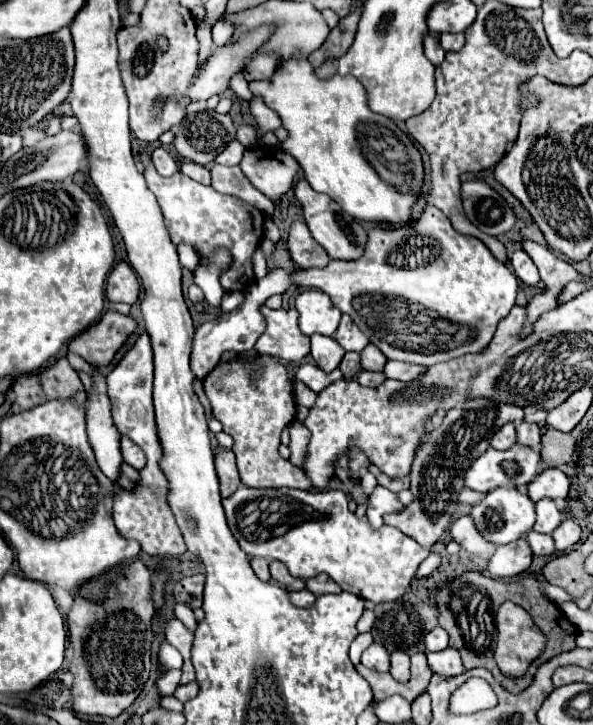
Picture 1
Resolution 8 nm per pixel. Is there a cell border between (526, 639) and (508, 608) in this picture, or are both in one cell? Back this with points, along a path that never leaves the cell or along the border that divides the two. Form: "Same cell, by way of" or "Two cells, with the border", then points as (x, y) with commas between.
Same cell, by way of (524, 623)

